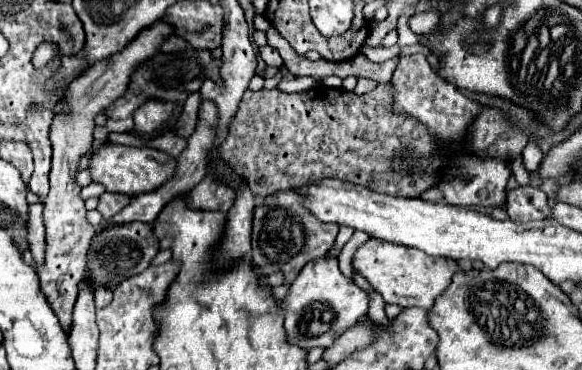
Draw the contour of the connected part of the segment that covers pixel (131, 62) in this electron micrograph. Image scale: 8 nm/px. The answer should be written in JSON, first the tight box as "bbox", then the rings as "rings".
{"bbox":[39,20,173,332],"rings":[[[157,20],[155,24],[147,26],[139,36],[135,36],[121,52],[99,60],[81,76],[79,80],[73,80],[67,88],[65,96],[65,106],[69,112],[59,112],[55,114],[51,122],[51,132],[49,140],[53,144],[53,166],[49,174],[51,190],[43,198],[43,222],[47,228],[47,252],[45,252],[45,266],[39,270],[39,280],[41,280],[41,290],[45,290],[45,296],[57,314],[61,326],[65,332],[69,332],[71,326],[71,312],[73,304],[77,300],[77,288],[79,282],[85,276],[85,252],[89,248],[89,240],[95,234],[95,228],[87,222],[85,218],[85,204],[79,196],[79,186],[75,182],[75,172],[77,172],[77,160],[89,152],[93,144],[93,128],[95,122],[93,118],[113,106],[123,94],[125,88],[129,86],[129,76],[137,64],[149,60],[149,56],[155,56],[165,42],[173,34],[173,28],[165,24],[165,20]]]}

